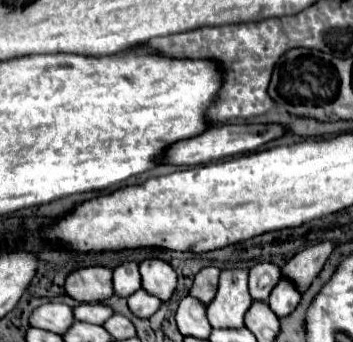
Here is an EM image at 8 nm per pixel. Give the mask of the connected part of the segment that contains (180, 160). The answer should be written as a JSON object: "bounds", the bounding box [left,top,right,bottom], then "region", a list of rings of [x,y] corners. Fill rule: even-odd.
{"bounds":[160,124,286,166],"region":[[[226,124],[226,126],[214,126],[206,130],[204,134],[198,134],[196,138],[188,138],[184,142],[176,142],[172,150],[168,150],[168,158],[160,164],[172,164],[172,166],[200,166],[210,164],[216,160],[224,160],[230,156],[240,156],[246,152],[254,152],[262,144],[268,144],[272,140],[278,140],[286,134],[286,130],[278,124]]]}

